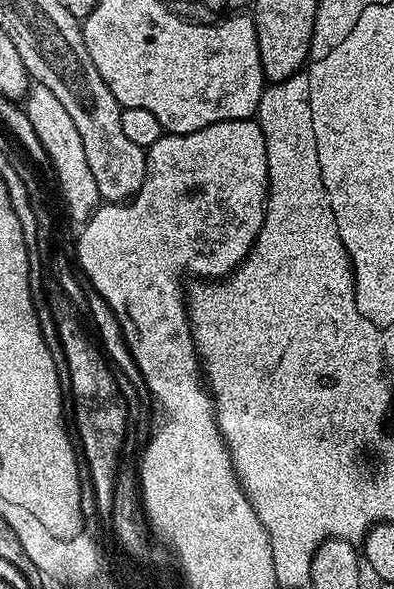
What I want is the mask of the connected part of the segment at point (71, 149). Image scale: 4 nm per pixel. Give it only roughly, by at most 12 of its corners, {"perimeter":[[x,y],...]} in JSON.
{"perimeter":[[30,84],[23,108],[64,208],[88,221],[101,196],[71,115]]}

